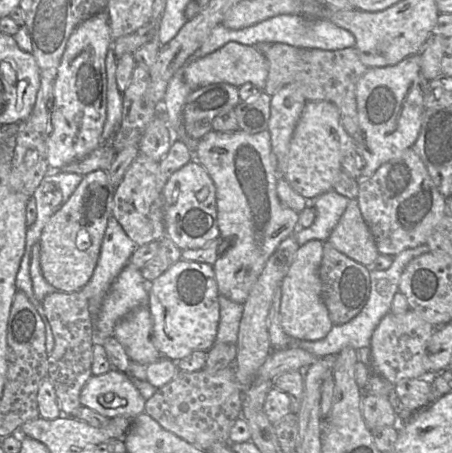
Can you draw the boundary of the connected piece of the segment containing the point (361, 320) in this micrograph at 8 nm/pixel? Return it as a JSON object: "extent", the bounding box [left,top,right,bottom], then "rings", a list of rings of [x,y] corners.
{"extent":[288,243,430,358],"rings":[[[427,243],[415,248],[406,249],[393,257],[392,265],[386,270],[370,269],[370,294],[362,310],[349,322],[341,325],[333,325],[326,337],[318,341],[308,341],[291,339],[288,347],[298,347],[314,355],[316,358],[322,358],[327,355],[337,355],[343,348],[353,348],[359,350],[369,347],[374,330],[381,319],[391,312],[394,295],[399,291],[399,282],[406,265],[414,258],[430,252]]]}

